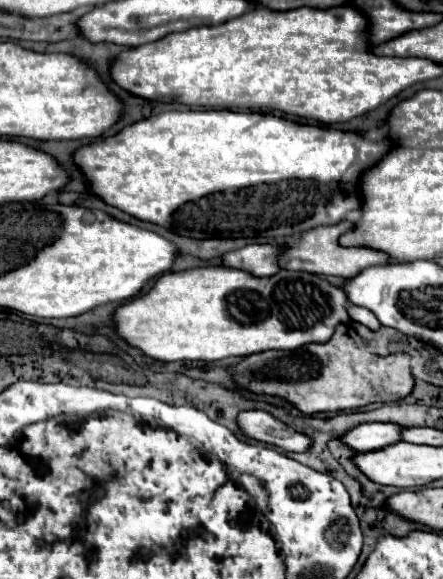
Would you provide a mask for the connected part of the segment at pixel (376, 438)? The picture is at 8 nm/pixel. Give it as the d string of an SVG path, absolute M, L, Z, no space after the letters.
M361 423L343 435L343 441L355 451L377 451L401 441L405 427L397 423Z

